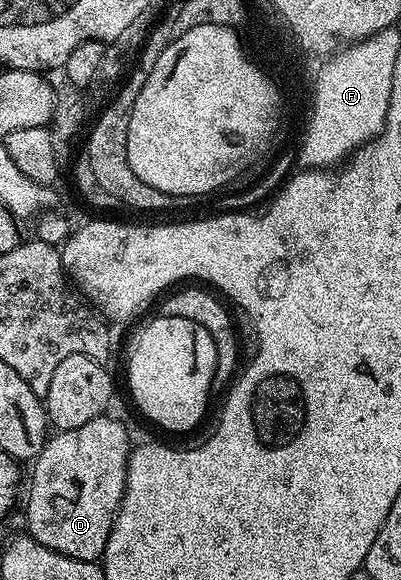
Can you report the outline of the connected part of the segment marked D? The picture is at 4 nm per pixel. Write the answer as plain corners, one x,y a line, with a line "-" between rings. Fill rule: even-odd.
108,414
79,425
79,429
67,429
50,434
37,458
32,460
33,476
29,479
29,500
25,503
25,523
28,534
39,545
79,561
96,563
105,554
107,537
113,528
121,498
125,492
125,478
129,464
129,431
117,419

